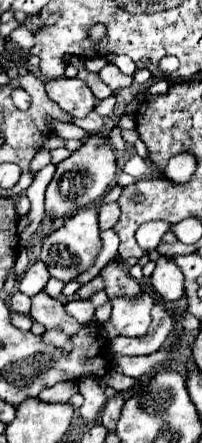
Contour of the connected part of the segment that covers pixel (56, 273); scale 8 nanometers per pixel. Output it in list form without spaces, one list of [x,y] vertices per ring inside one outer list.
[[[87,207],[87,209],[81,209],[79,213],[75,213],[61,229],[47,235],[43,239],[41,259],[47,265],[51,277],[67,283],[67,281],[75,279],[77,275],[81,275],[83,271],[91,269],[93,263],[95,263],[95,257],[99,255],[99,249],[103,247],[103,241],[99,237],[99,233],[101,231],[99,231],[99,225],[97,225],[97,209]]]

